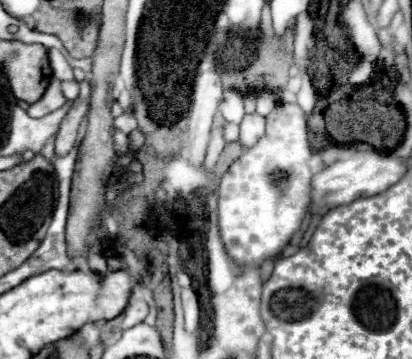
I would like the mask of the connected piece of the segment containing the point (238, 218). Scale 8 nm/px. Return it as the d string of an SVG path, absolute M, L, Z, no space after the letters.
M280 102L268 116L266 116L266 134L258 140L256 146L252 146L250 150L244 150L244 154L228 168L228 172L222 176L220 180L220 188L218 188L218 224L220 224L220 236L226 244L226 252L230 254L230 258L240 264L240 266L260 266L266 258L270 256L278 256L284 246L290 242L290 238L300 230L302 226L302 220L306 216L306 208L308 208L308 202L310 202L310 180L312 180L312 170L308 166L310 162L310 144L308 144L308 128L306 128L306 114L302 112L302 108L298 104L286 104L286 102Z

